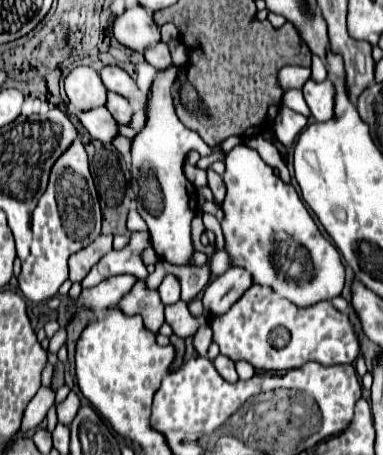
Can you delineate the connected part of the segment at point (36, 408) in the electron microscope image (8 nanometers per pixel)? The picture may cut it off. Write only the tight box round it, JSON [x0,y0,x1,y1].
[21,388,55,432]

